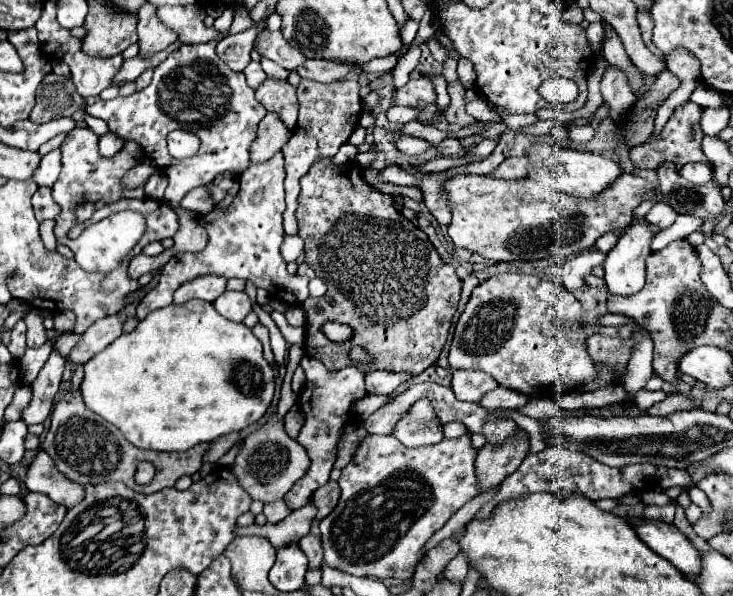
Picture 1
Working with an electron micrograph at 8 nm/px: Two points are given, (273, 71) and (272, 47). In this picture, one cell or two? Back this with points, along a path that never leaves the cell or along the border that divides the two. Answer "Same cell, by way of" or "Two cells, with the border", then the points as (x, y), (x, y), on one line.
Two cells, with the border (262, 55), (267, 56), (268, 58), (270, 58), (270, 60), (274, 60), (274, 62), (278, 62), (280, 66), (283, 66), (285, 69), (289, 70)

